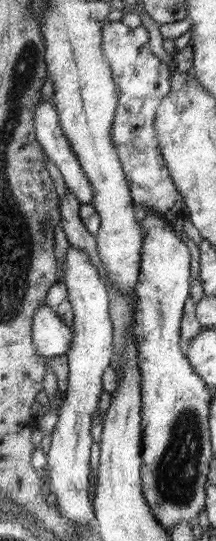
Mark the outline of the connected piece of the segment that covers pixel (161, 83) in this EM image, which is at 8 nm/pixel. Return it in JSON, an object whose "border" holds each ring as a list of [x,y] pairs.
{"border":[[[108,20],[103,27],[103,48],[121,93],[113,122],[113,142],[130,183],[131,195],[140,212],[151,209],[170,222],[180,213],[182,197],[171,178],[155,135],[156,110],[171,93],[168,67],[150,51],[144,26],[131,29],[122,22]]]}

